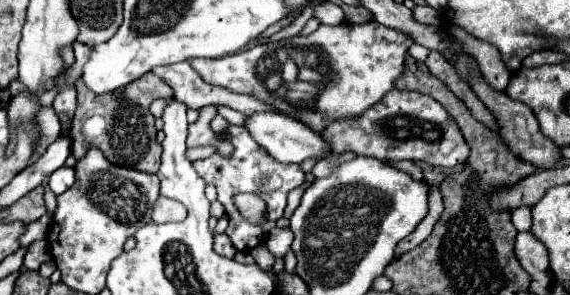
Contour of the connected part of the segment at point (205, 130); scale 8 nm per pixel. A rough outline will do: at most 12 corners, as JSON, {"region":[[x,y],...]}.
{"region":[[202,108],[188,126],[188,146],[214,144],[222,154],[232,152],[210,128],[216,108]]}

